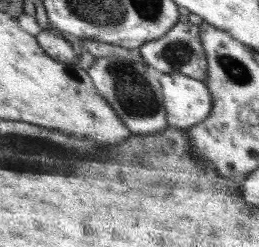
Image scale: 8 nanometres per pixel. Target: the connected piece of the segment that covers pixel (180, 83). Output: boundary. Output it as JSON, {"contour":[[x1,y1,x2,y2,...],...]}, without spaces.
{"contour":[[163,73,161,84,168,125,189,130,210,117,213,101,203,81,185,74]]}

